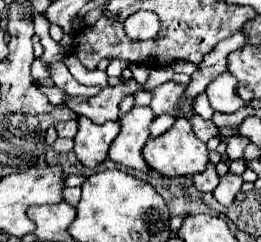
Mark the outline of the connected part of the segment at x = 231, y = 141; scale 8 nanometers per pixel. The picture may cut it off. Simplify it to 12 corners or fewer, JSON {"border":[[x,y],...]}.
{"border":[[223,137],[219,139],[227,143],[229,161],[241,159],[241,137]]}

